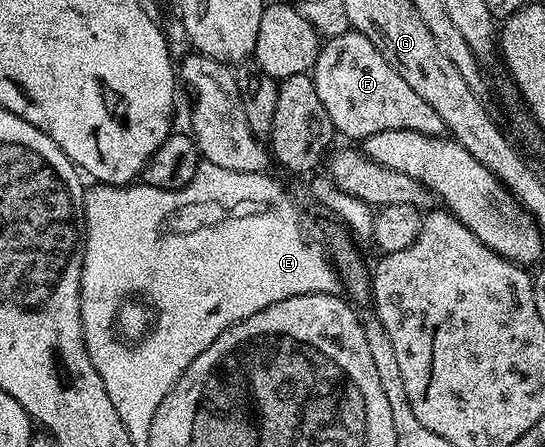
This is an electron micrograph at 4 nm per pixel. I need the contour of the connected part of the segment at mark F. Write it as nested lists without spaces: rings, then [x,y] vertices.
[[[355,30],[329,36],[320,45],[320,53],[310,73],[318,98],[330,114],[337,133],[363,138],[378,130],[414,130],[427,136],[443,136],[445,124],[438,113],[382,58],[378,46]]]

